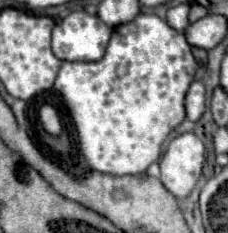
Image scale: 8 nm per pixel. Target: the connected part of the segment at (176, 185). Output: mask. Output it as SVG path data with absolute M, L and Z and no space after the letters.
M194 133L174 137L160 159L160 181L176 197L184 199L194 189L204 167L204 143Z

